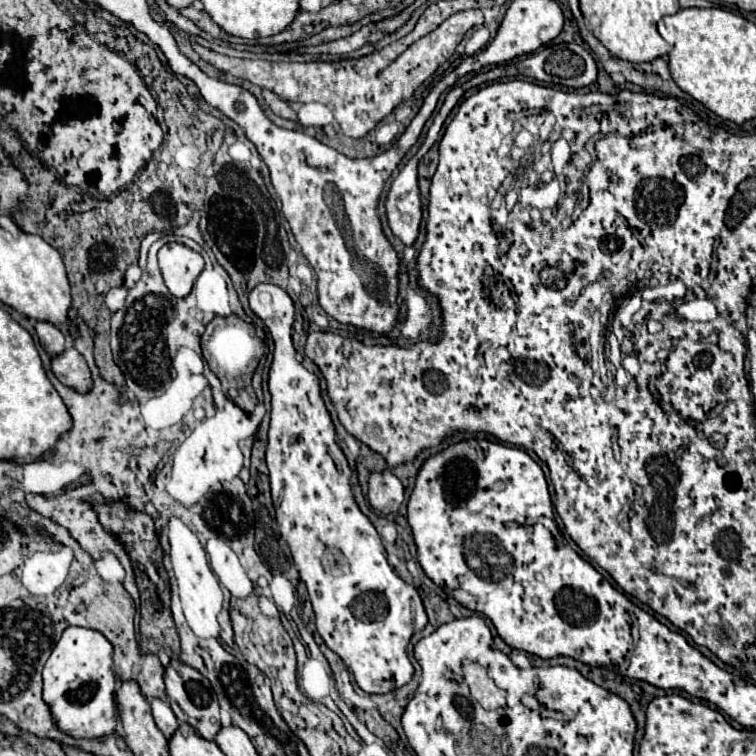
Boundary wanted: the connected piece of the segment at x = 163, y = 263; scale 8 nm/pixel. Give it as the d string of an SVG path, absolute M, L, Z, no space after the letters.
M168 243L160 249L158 261L170 293L174 297L188 297L196 277L204 269L202 255L182 243Z

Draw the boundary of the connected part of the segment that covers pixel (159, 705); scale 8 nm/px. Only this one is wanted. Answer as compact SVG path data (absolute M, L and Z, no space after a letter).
M150 699L150 705L152 705L152 715L154 715L154 721L158 725L158 729L166 735L166 737L172 737L172 733L176 731L178 727L178 719L174 717L174 711L170 709L170 705L162 699Z

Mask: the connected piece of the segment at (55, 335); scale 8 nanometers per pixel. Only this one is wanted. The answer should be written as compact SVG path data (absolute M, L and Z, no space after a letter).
M36 321L34 329L36 329L36 335L38 335L38 339L40 339L40 343L42 343L42 347L46 349L48 355L58 355L58 353L64 351L66 339L58 331L56 325L52 325L48 321Z

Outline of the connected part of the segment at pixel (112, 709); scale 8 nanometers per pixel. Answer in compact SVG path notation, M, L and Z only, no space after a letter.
M66 627L60 641L52 649L52 655L48 657L42 677L44 677L44 701L50 705L58 727L72 737L102 737L110 735L116 731L116 701L114 701L114 691L116 691L116 677L112 673L112 645L110 641L86 627Z

